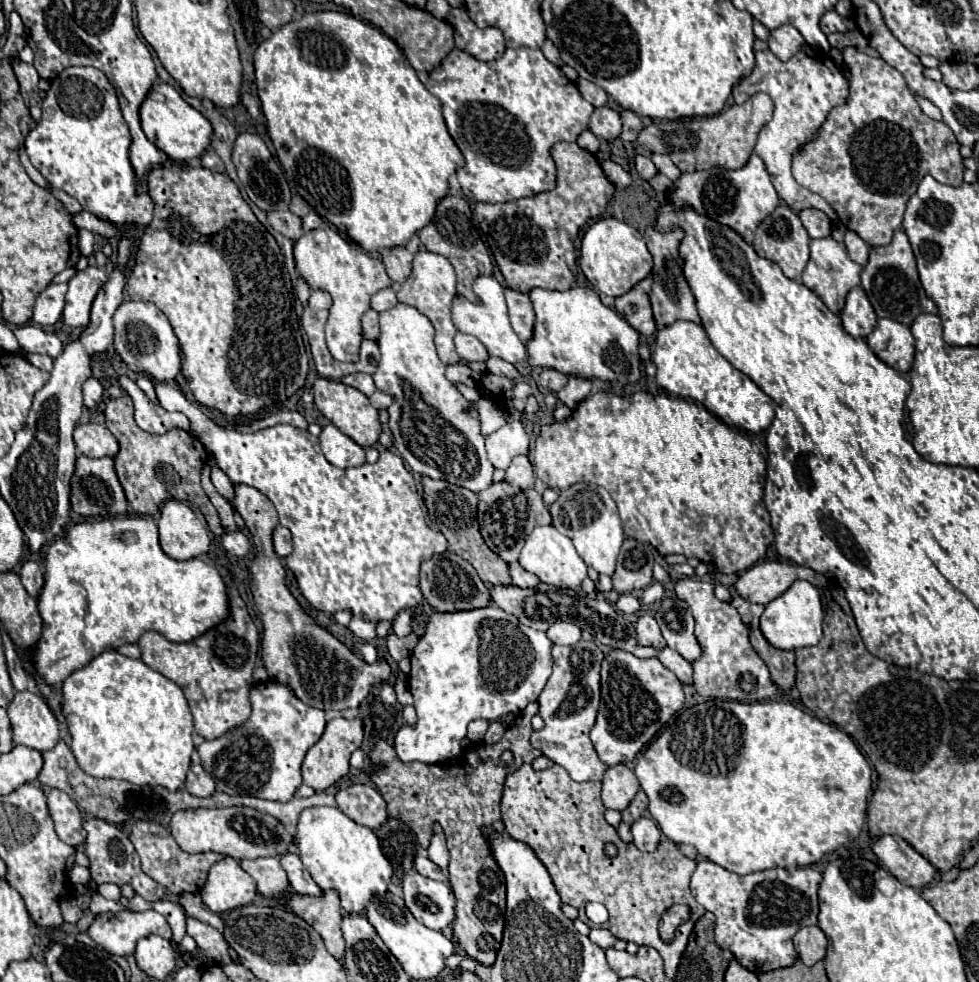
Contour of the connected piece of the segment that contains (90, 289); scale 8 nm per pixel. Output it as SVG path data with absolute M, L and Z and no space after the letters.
M88 266L78 270L68 284L66 304L62 310L62 322L72 328L84 328L90 322L92 300L96 298L100 286L106 282L106 272L98 266Z

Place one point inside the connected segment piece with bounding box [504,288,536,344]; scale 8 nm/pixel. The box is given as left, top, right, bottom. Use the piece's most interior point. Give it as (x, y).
(522, 317)

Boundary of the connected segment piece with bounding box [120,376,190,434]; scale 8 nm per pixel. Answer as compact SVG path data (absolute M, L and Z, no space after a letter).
M120 376L120 386L132 396L134 418L142 430L152 432L152 434L164 434L172 428L190 430L190 422L184 414L168 412L162 406L150 402L148 396L128 376Z

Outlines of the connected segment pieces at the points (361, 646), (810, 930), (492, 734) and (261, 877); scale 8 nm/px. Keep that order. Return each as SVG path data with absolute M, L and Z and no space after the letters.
M358 642L356 644L356 648L354 648L362 658L364 658L364 662L368 664L372 664L376 662L378 658L377 650L372 644L368 644L368 642Z
M818 926L800 928L794 936L794 948L806 966L814 966L818 960L824 960L826 946L828 938Z
M492 722L488 732L486 732L486 736L484 736L484 744L496 744L496 742L500 742L500 738L504 736L504 730L506 728L500 722Z
M254 858L240 860L240 866L256 880L258 892L264 898L282 898L288 890L288 878L278 858Z

